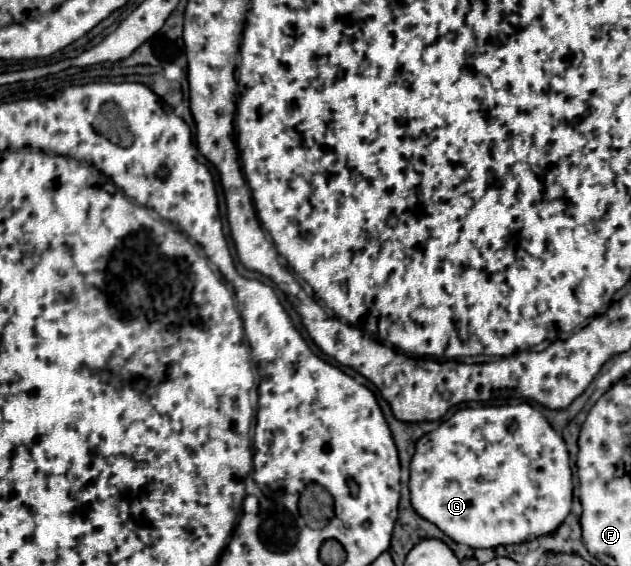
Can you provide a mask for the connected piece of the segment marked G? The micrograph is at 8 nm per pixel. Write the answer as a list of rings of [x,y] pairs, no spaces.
[[[505,404],[501,406],[483,406],[483,408],[463,408],[457,410],[447,422],[439,426],[439,430],[429,432],[417,442],[415,456],[411,458],[411,502],[417,514],[423,518],[429,518],[429,522],[437,524],[449,538],[453,538],[459,544],[471,546],[471,548],[493,548],[499,544],[519,544],[543,534],[551,534],[569,514],[571,510],[571,498],[573,498],[573,482],[571,482],[571,468],[569,468],[569,452],[559,432],[551,428],[551,424],[529,404]]]

